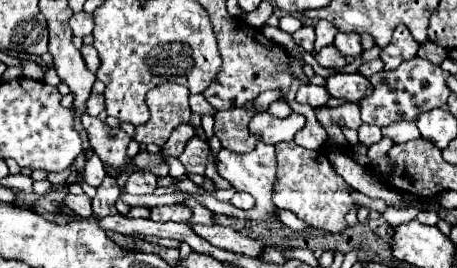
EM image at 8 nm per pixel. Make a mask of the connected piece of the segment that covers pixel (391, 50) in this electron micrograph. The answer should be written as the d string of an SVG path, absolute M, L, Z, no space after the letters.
M397 25L391 43L381 49L381 59L385 63L385 69L397 69L403 61L413 59L417 49L419 43L411 37L409 29L405 25Z

